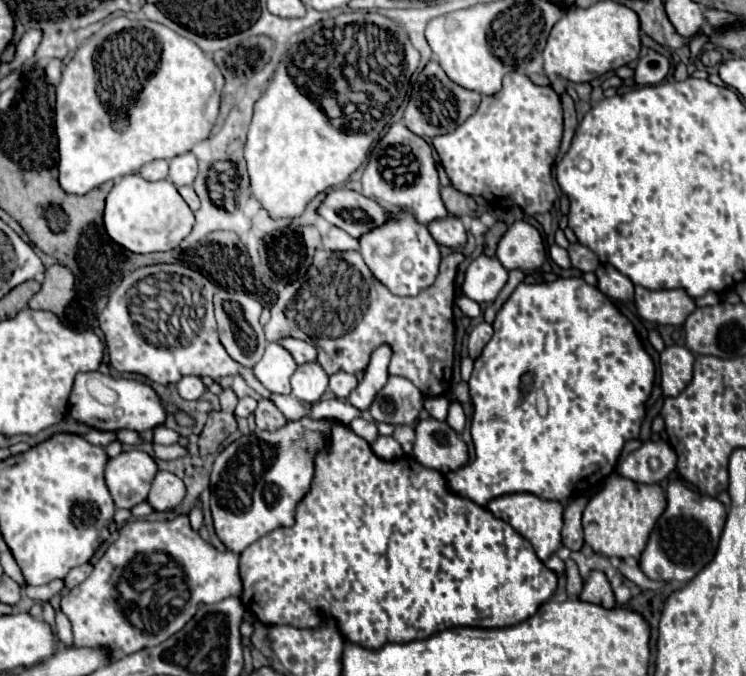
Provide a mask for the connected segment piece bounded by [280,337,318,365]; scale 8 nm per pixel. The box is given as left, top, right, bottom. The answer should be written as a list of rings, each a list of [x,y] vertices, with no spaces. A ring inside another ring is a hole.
[[[288,337],[288,339],[280,341],[280,345],[292,353],[292,357],[294,357],[294,361],[296,361],[298,365],[304,365],[304,363],[316,361],[318,351],[316,351],[314,345],[306,343],[306,341],[300,341],[300,339],[292,339],[292,337]]]

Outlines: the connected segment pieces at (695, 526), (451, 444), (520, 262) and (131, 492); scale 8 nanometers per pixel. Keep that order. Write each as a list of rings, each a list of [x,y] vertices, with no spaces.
[[[678,479],[668,483],[666,489],[668,497],[668,507],[658,519],[650,541],[640,557],[640,567],[650,579],[662,579],[662,581],[680,581],[686,583],[690,581],[708,561],[712,561],[720,533],[724,529],[726,521],[726,509],[724,505],[708,495],[700,495],[698,491],[686,487]]]
[[[424,419],[416,425],[416,441],[410,453],[412,459],[428,469],[450,473],[468,463],[468,449],[458,433],[448,423]]]
[[[516,221],[504,233],[496,257],[508,271],[520,269],[530,273],[544,265],[546,247],[536,227],[524,221]]]
[[[138,449],[110,459],[106,465],[106,485],[114,497],[116,507],[132,509],[134,505],[144,503],[156,473],[158,465],[154,457]]]

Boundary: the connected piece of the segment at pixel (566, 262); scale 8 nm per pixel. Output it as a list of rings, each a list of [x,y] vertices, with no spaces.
[[[552,245],[552,247],[550,247],[550,259],[552,259],[556,265],[564,267],[564,269],[570,269],[570,267],[572,267],[572,265],[570,265],[570,257],[568,257],[568,251],[562,249],[562,247],[558,247],[558,245]]]

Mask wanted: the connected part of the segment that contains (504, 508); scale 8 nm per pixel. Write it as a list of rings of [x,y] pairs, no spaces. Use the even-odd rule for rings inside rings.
[[[512,493],[504,497],[496,497],[496,501],[488,503],[488,509],[508,525],[512,525],[518,533],[522,533],[532,547],[536,549],[536,555],[546,561],[552,553],[558,551],[562,545],[560,531],[562,531],[562,505],[558,501],[544,501],[532,493]]]

